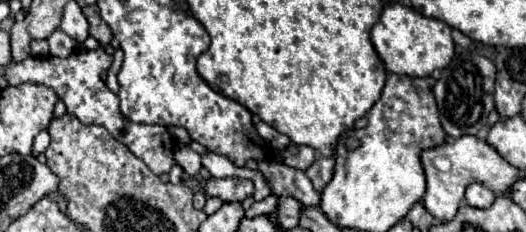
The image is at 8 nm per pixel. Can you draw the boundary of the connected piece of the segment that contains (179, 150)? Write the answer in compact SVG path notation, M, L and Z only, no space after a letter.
M179 144L173 152L173 158L175 162L189 174L189 176L197 176L199 170L201 170L201 162L199 162L199 154L193 152L189 146L185 144Z

